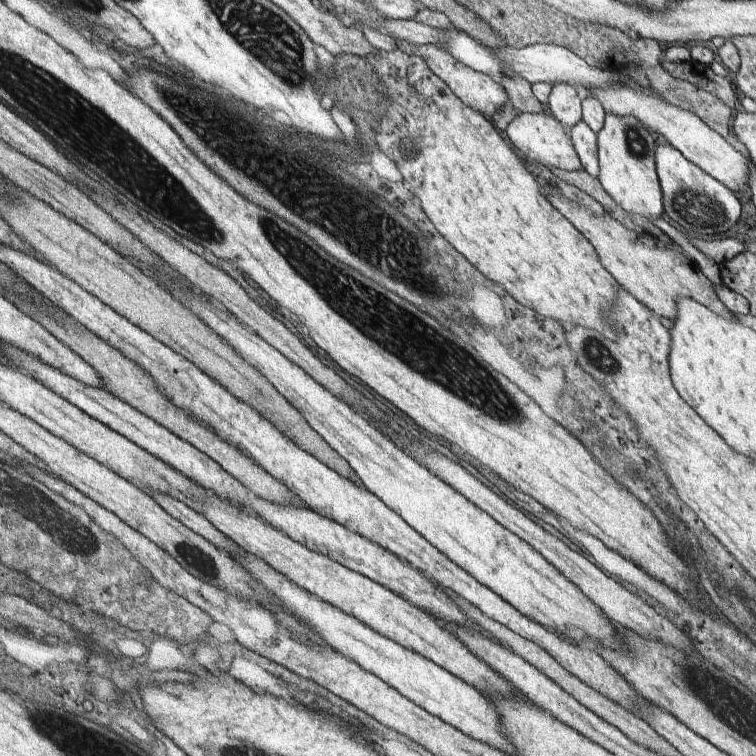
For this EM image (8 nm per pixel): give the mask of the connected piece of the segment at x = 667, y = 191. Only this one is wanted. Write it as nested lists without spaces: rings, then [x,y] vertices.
[[[670,143],[657,146],[655,152],[656,172],[663,194],[663,207],[672,222],[683,232],[717,234],[730,229],[741,217],[742,205],[728,187],[699,166],[690,162]]]

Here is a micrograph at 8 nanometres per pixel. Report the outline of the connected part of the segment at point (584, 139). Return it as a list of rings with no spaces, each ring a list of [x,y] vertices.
[[[580,119],[573,127],[569,128],[568,131],[584,170],[593,177],[598,177],[599,154],[597,134],[583,119]]]

